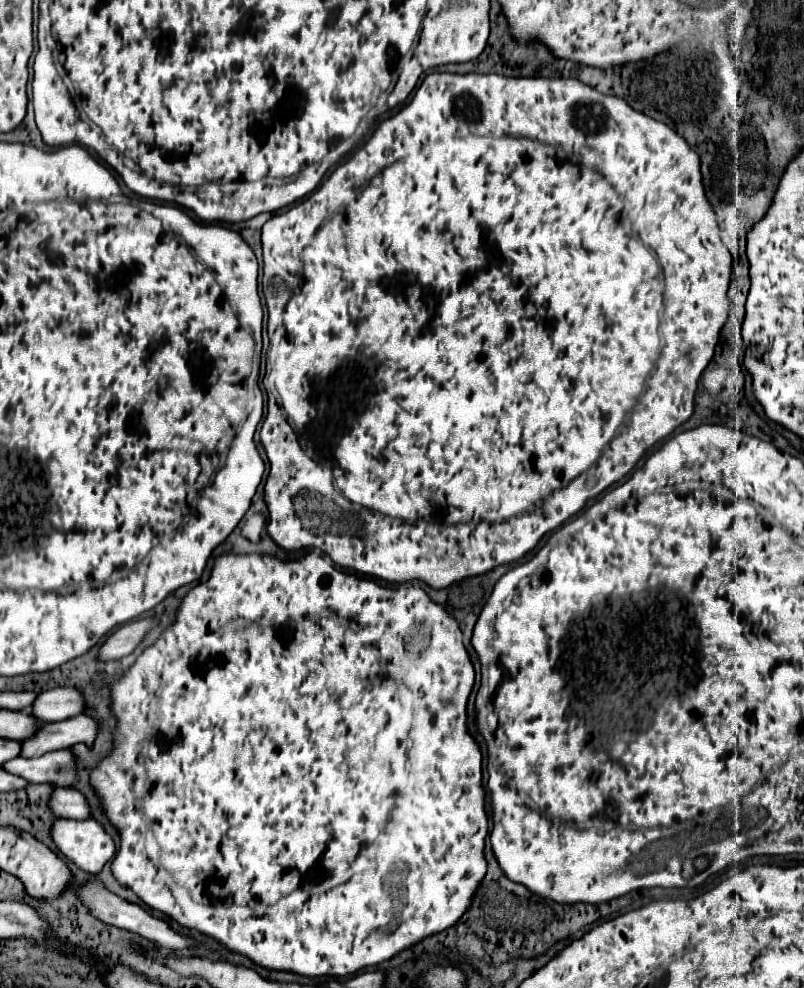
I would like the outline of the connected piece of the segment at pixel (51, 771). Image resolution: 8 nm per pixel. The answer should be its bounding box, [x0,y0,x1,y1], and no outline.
[2,750,76,788]

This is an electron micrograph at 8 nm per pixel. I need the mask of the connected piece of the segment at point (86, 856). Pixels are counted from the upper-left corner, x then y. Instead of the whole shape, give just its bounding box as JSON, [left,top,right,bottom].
[50,818,116,874]

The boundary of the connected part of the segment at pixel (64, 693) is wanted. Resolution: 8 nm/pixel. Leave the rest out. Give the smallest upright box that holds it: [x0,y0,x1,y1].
[28,688,84,722]

